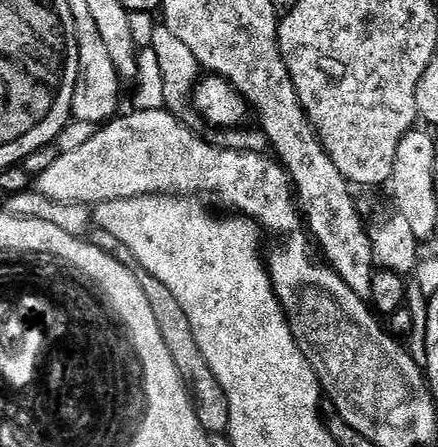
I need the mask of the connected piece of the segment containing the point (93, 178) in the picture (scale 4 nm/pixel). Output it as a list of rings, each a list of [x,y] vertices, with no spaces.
[[[165,108],[129,110],[126,116],[118,115],[108,124],[98,127],[94,136],[87,137],[70,152],[62,151],[53,165],[36,177],[36,191],[55,204],[88,206],[100,206],[103,202],[128,200],[135,196],[210,192],[219,207],[229,208],[225,210],[233,214],[244,214],[266,233],[278,232],[279,235],[285,236],[297,227],[302,227],[303,220],[295,203],[295,189],[288,172],[276,159],[268,155],[265,157],[261,152],[247,152],[224,146],[212,148],[207,141],[200,140],[181,119],[180,115]]]

